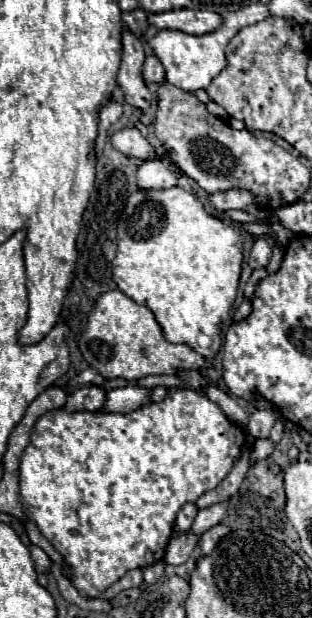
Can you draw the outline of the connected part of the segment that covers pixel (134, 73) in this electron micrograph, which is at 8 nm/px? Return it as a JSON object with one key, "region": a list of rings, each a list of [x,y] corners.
{"region":[[[123,28],[123,56],[117,74],[117,84],[125,94],[125,102],[139,110],[147,110],[153,100],[153,94],[147,90],[141,74],[143,60],[145,60],[143,40],[131,34],[127,28]]]}

